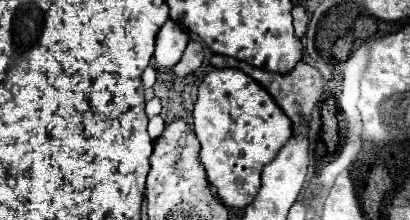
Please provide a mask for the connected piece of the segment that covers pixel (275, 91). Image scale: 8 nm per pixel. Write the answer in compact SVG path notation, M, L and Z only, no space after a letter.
M213 56L211 58L211 64L215 68L237 68L237 70L243 70L247 76L251 76L255 82L259 82L273 98L275 102L283 108L283 112L289 116L289 120L293 122L293 126L297 126L297 122L301 122L301 118L309 118L311 120L311 114L319 102L319 96L321 96L321 86L323 86L323 78L319 74L319 70L307 66L305 62L299 62L295 66L293 72L289 74L275 74L275 72L267 72L267 70L261 70L261 68L255 68L251 64L245 64L245 62L239 62L235 58L227 58L227 56Z

